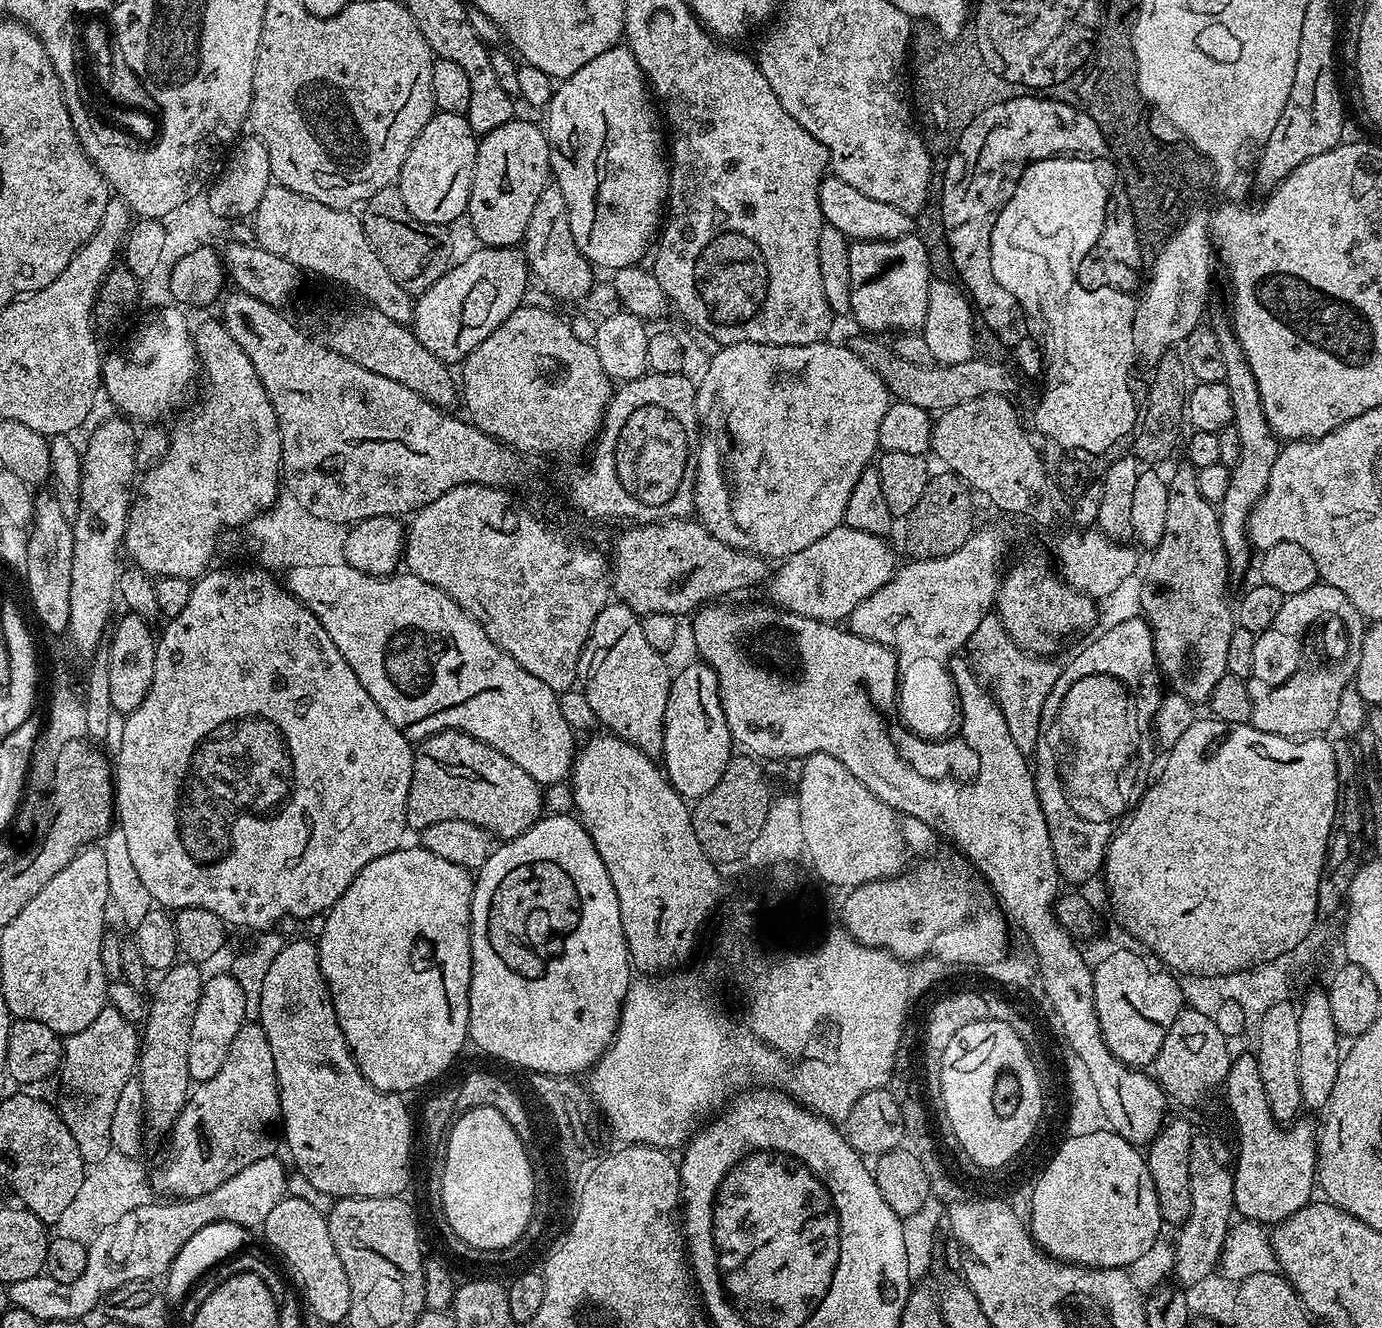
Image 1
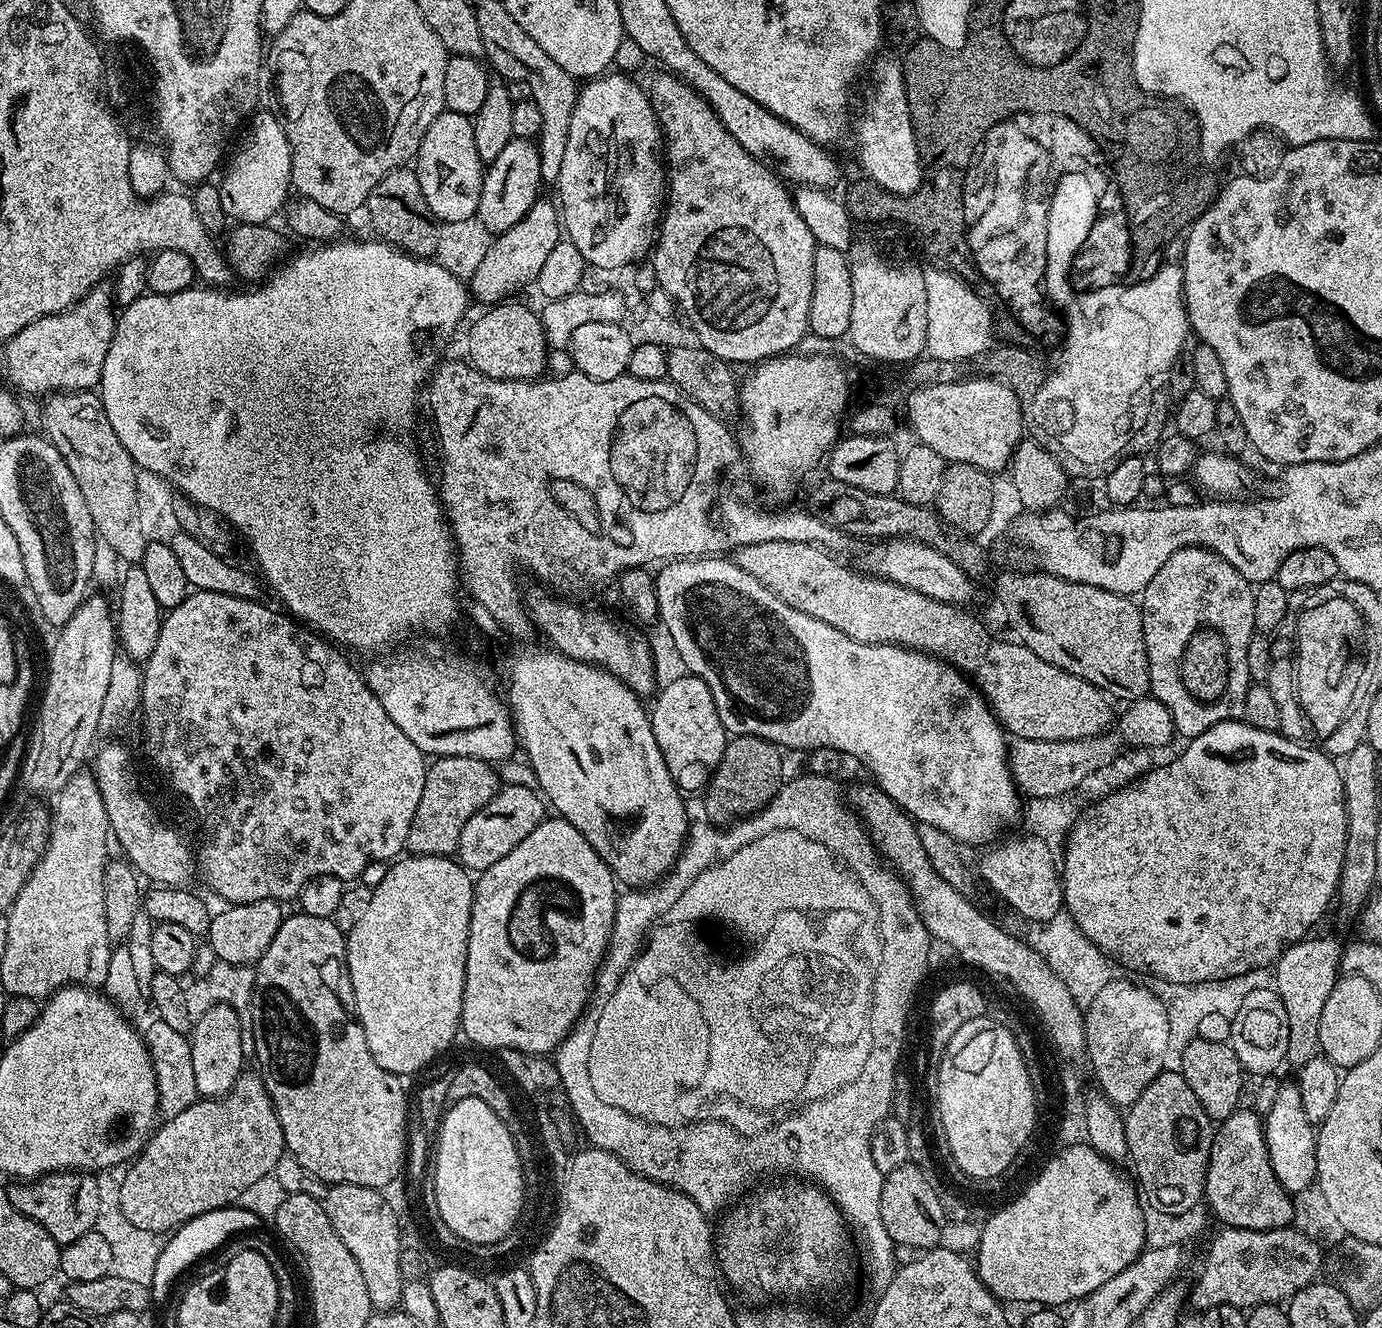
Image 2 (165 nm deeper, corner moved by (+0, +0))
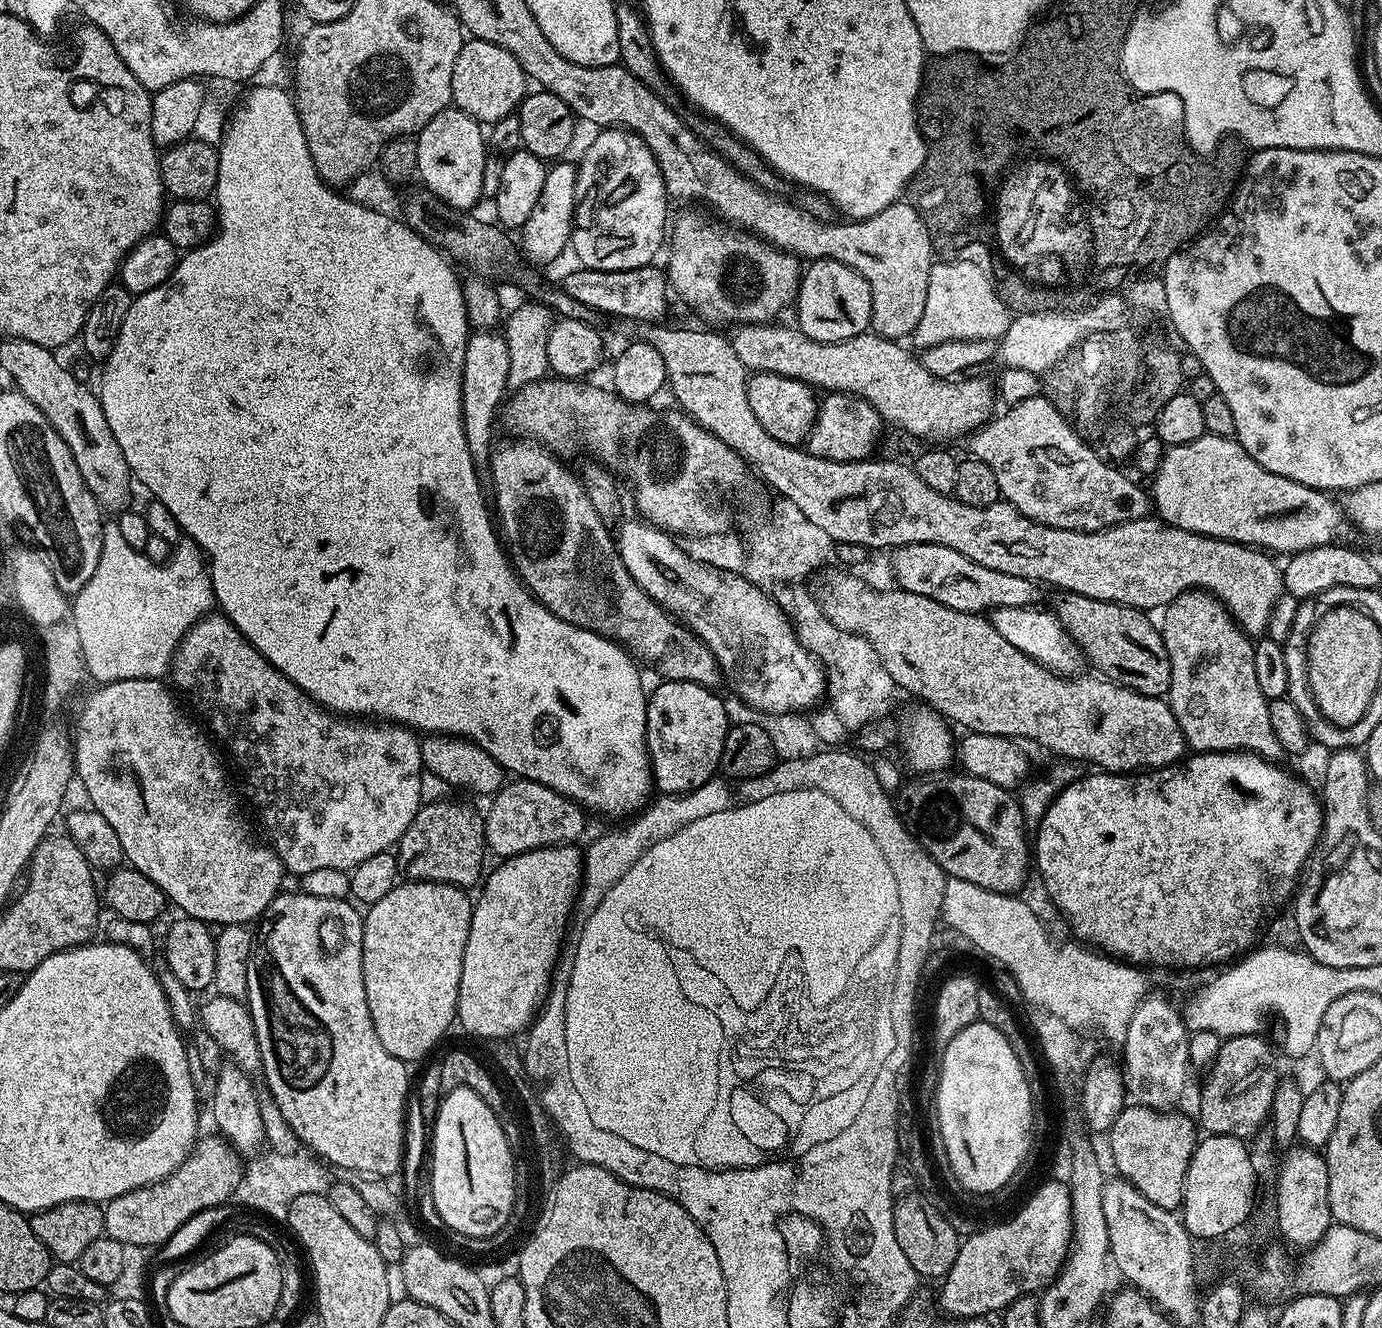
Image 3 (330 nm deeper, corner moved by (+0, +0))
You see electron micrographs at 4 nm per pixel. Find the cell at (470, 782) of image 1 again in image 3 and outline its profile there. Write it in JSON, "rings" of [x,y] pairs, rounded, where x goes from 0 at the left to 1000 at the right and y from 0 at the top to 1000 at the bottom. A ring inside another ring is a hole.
{"rings":[[[333,602],[308,605],[302,610],[300,619],[297,619],[297,622],[291,628],[285,644],[289,656],[296,663],[308,663],[341,669],[341,666],[348,665],[349,657],[351,656],[352,636],[348,612],[344,612],[340,606],[335,605]]]}

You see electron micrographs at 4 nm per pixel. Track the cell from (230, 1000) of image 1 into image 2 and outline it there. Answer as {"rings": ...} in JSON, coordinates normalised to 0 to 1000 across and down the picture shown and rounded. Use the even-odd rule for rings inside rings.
{"rings":[[[151,755],[145,765],[141,766],[137,778],[138,799],[140,801],[141,817],[148,827],[163,825],[177,806],[175,794],[174,773],[172,764],[165,756]]]}

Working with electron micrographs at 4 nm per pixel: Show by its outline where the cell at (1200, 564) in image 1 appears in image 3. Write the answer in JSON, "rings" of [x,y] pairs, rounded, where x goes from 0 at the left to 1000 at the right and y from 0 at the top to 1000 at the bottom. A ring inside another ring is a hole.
{"rings":[[[856,446],[842,459],[841,478],[847,492],[848,513],[844,525],[863,567],[906,566],[925,573],[929,563],[922,556],[918,527],[907,508],[908,484],[897,474],[887,456],[876,446]]]}

